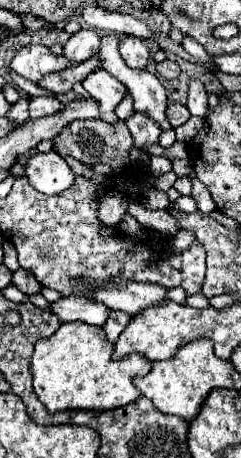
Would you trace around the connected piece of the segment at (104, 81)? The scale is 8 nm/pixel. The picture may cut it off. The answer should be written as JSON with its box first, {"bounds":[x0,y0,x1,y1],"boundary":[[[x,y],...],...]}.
{"bounds":[82,68,126,120],"boundary":[[[96,68],[82,80],[82,86],[92,98],[100,102],[102,120],[118,120],[114,114],[114,108],[124,98],[124,92],[126,92],[126,86],[122,82],[114,80],[114,76],[110,76],[104,68]]]}

